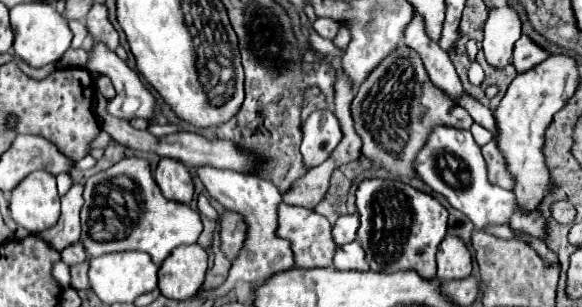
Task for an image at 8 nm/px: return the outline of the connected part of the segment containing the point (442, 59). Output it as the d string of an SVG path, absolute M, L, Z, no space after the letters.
M412 19L412 23L408 25L408 31L404 33L404 45L420 55L424 69L436 87L444 87L444 91L448 91L450 95L460 95L460 91L464 91L450 57L440 51L438 43L432 43L432 39L424 35L420 19Z

